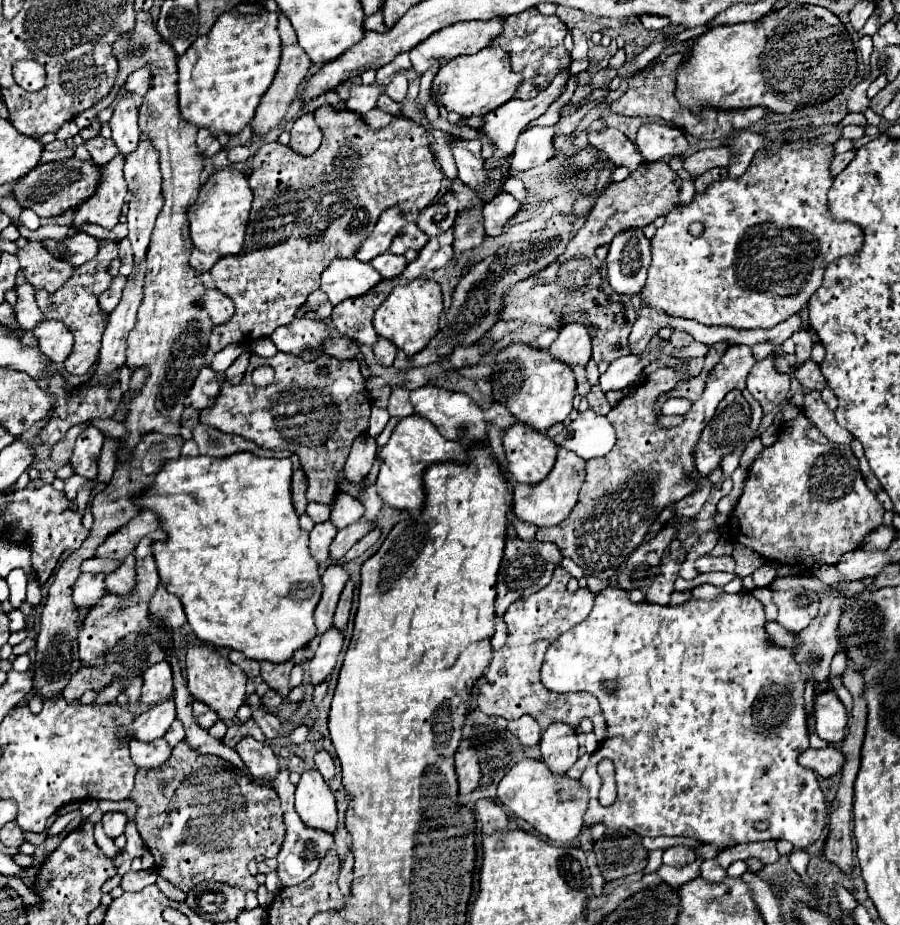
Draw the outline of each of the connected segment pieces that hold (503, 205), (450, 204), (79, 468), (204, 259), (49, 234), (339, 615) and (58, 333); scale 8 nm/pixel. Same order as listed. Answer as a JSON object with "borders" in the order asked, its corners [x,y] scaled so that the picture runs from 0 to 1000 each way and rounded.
{"borders":[[[[556,208],[553,214],[547,214],[547,218],[540,218],[536,223],[536,234],[538,234],[538,246],[542,255],[553,255],[558,251],[558,244],[567,234],[571,234],[578,227],[578,218],[564,210]]],[[[498,205],[493,212],[484,214],[469,227],[462,242],[476,255],[484,255],[489,251],[496,251],[504,242],[507,234],[509,234],[509,212],[504,205]]],[[[96,461],[84,476],[78,502],[84,512],[104,519],[109,512],[109,493],[113,486],[116,469],[107,461]]],[[[213,270],[211,275],[211,288],[222,292],[222,294],[231,294],[233,288],[238,288],[238,283],[242,281],[242,275],[224,275],[222,270]]],[[[50,243],[46,244],[40,250],[34,250],[28,245],[28,257],[31,261],[49,261],[52,258],[60,258],[66,262],[70,259],[74,254],[78,245],[67,243]]],[[[384,629],[376,655],[373,655],[373,664],[371,664],[371,679],[382,681],[387,675],[387,666],[389,666],[389,657],[391,657],[391,640],[393,640],[393,631]]],[[[62,346],[42,348],[42,352],[36,355],[36,361],[42,368],[44,381],[53,389],[69,394],[76,387],[80,372],[82,372],[82,365],[80,365],[80,359],[69,348],[62,348]]]]}

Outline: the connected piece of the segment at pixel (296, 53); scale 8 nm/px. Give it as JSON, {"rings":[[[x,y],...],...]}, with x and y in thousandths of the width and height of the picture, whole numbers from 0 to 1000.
{"rings":[[[311,15],[311,22],[309,22],[309,35],[311,35],[311,41],[313,41],[313,67],[309,71],[309,78],[307,78],[307,84],[302,89],[302,93],[298,95],[298,99],[293,102],[289,115],[284,117],[284,123],[278,132],[278,141],[282,147],[293,147],[296,143],[304,141],[311,136],[311,132],[316,130],[322,112],[327,110],[327,106],[331,104],[331,95],[336,91],[336,86],[340,84],[342,76],[344,76],[344,63],[338,58],[338,54],[331,50],[329,45],[329,35],[324,32],[324,26],[320,24],[320,19],[316,15]]]}

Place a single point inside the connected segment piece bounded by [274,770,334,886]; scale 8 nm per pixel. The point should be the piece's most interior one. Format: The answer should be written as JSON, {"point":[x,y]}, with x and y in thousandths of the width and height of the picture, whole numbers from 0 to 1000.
{"point":[337,917]}

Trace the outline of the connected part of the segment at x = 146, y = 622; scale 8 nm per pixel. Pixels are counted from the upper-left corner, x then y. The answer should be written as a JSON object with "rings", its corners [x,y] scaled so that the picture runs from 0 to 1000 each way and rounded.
{"rings":[[[173,573],[169,577],[164,577],[162,582],[158,582],[149,595],[151,601],[151,634],[147,640],[131,644],[124,640],[118,640],[111,651],[107,651],[104,655],[100,655],[93,672],[89,672],[89,683],[87,683],[87,709],[91,718],[107,718],[111,714],[116,714],[116,707],[120,707],[120,703],[124,703],[124,698],[129,698],[129,694],[133,690],[138,690],[144,683],[156,683],[156,685],[167,685],[169,683],[169,672],[167,672],[167,662],[164,662],[164,653],[169,642],[176,636],[176,616],[173,616],[173,608],[169,601],[169,584],[173,582],[182,582],[180,573]]]}

